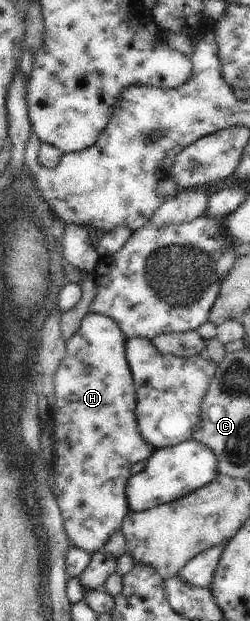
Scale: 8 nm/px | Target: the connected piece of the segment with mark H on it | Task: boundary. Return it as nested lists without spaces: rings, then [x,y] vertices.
[[[87,313],[80,322],[76,334],[66,342],[63,360],[55,373],[56,437],[54,460],[54,496],[62,512],[64,529],[73,547],[90,553],[101,551],[105,542],[115,531],[120,530],[123,519],[129,513],[126,484],[135,462],[147,460],[154,448],[143,440],[135,414],[136,388],[129,363],[126,359],[127,338],[119,325],[102,314]]]

